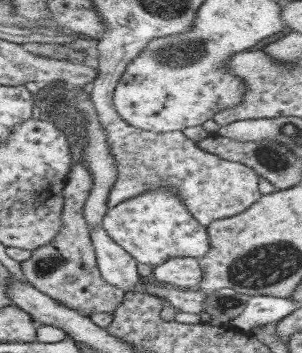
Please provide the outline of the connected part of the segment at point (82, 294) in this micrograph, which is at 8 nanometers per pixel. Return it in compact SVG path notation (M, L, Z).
M74 163L62 190L63 206L56 238L50 244L34 249L27 261L19 263L23 280L29 285L68 309L80 311L84 316L114 313L124 295L118 288L104 282L97 268L83 215L84 201L90 193L91 185L89 171L81 163Z

